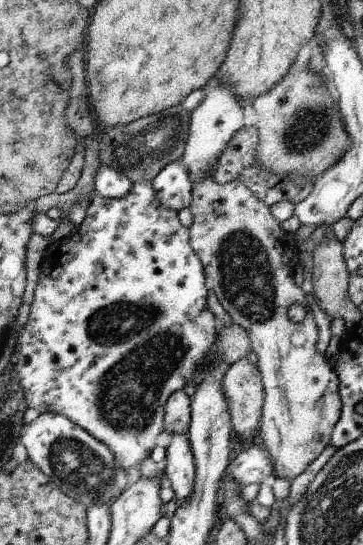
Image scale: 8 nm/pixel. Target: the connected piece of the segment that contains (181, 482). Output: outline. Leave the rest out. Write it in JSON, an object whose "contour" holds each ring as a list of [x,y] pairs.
{"contour":[[[172,434],[171,437],[161,468],[166,484],[172,487],[176,499],[182,503],[192,495],[195,488],[195,456],[188,435]]]}

